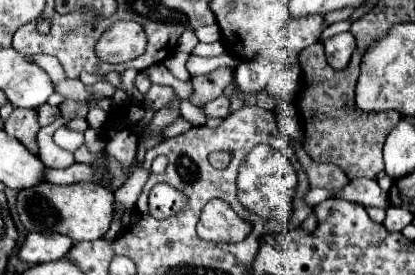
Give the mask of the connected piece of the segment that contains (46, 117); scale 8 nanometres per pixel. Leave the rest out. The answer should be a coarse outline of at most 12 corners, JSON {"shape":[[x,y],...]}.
{"shape":[[52,105],[38,109],[40,127],[50,125],[60,117],[60,109]]}

